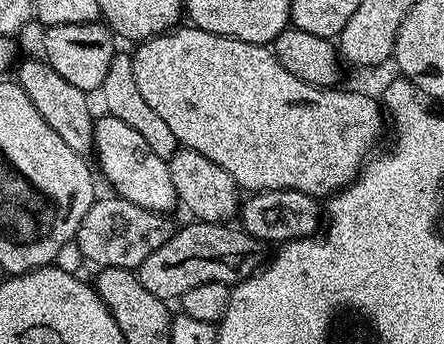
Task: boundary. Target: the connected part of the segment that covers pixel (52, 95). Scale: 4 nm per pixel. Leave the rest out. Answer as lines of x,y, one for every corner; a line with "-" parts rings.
41,58
24,59
17,64
16,82
24,89
24,93
28,93
40,117
44,117
44,121
48,121
48,125
52,125
57,135
68,144
68,149
72,149
77,155
89,156
94,150
96,115
95,112
90,112
90,103
86,100
89,99
87,92
76,89
76,85
68,85
68,81
64,81
64,77
60,77
60,73
56,73
56,69
52,69

